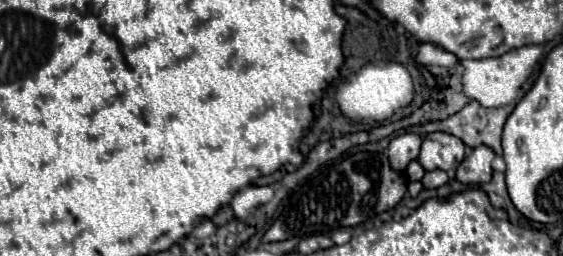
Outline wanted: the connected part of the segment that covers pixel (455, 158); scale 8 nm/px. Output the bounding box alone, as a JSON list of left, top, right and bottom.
[419,133,465,173]

